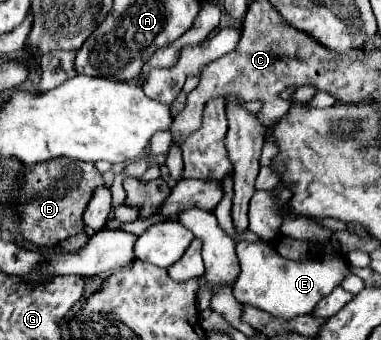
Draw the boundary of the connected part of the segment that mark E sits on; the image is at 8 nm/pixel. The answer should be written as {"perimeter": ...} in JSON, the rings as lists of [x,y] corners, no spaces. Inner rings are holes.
{"perimeter":[[[239,242],[237,256],[241,262],[241,274],[233,284],[233,294],[241,304],[249,304],[259,310],[267,310],[277,318],[295,318],[313,312],[315,304],[333,292],[341,280],[349,274],[345,258],[329,258],[325,262],[285,260],[275,252],[269,242]]]}

